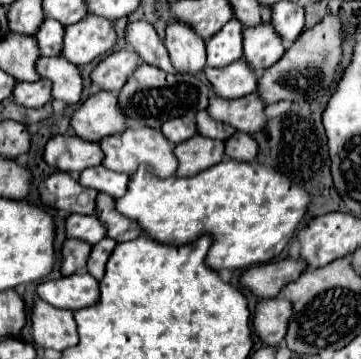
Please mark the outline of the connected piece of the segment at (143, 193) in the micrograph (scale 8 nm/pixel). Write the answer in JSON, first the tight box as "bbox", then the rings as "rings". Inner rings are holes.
{"bbox":[116,160,310,270],"rings":[[[234,160],[220,162],[204,172],[198,172],[190,178],[154,178],[146,166],[138,166],[136,174],[130,176],[128,190],[122,198],[116,198],[116,210],[126,218],[138,222],[138,226],[156,242],[168,246],[184,246],[196,242],[200,236],[208,234],[212,238],[212,246],[206,256],[206,266],[212,270],[242,270],[254,264],[264,264],[276,258],[288,240],[292,238],[294,230],[298,228],[302,216],[306,214],[310,200],[304,188],[294,182],[288,182],[286,176],[278,174],[276,170],[262,166],[262,164],[242,164]]]}

